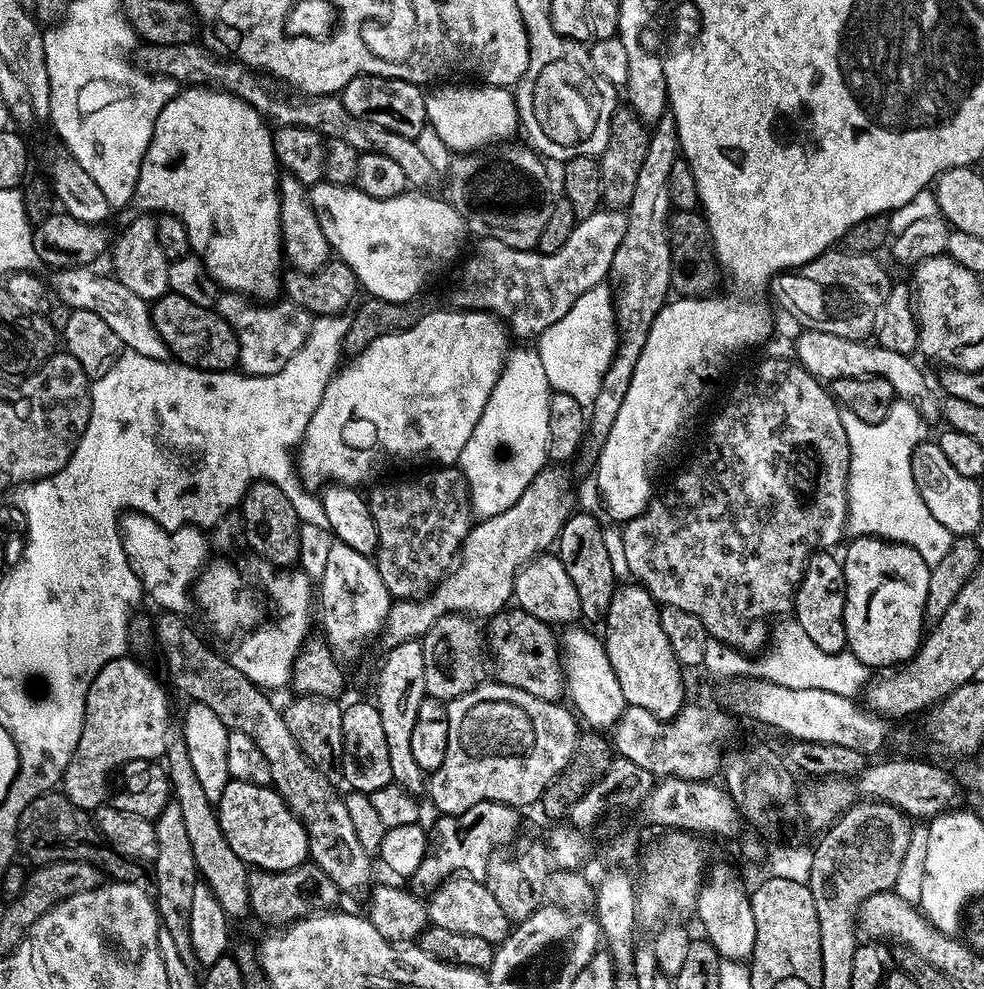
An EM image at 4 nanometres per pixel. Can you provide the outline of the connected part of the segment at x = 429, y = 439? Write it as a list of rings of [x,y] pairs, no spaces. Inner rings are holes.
[[[447,310],[448,312],[425,311],[421,320],[414,326],[410,326],[401,332],[386,334],[382,338],[374,338],[366,350],[355,353],[352,360],[343,365],[333,376],[332,381],[326,386],[322,394],[322,402],[318,402],[318,410],[314,410],[314,418],[304,431],[304,437],[300,440],[298,451],[295,453],[296,472],[300,475],[300,483],[313,486],[315,489],[323,489],[333,484],[347,484],[349,486],[371,485],[384,472],[384,467],[393,460],[396,464],[420,464],[425,460],[428,466],[452,466],[459,461],[462,450],[466,450],[466,442],[470,442],[470,434],[474,434],[474,426],[478,426],[478,418],[482,418],[482,410],[486,410],[486,402],[498,382],[500,372],[504,369],[504,361],[507,360],[510,351],[509,333],[505,325],[497,320],[490,312],[470,312],[467,310]]]

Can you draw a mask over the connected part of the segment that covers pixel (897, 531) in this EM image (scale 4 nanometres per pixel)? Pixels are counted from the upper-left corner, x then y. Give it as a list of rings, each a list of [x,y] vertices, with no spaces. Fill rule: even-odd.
[[[895,399],[882,422],[871,424],[862,422],[858,414],[841,411],[842,426],[846,426],[846,438],[850,442],[850,470],[848,471],[848,523],[847,531],[853,537],[879,536],[882,540],[891,540],[893,544],[905,544],[918,554],[922,554],[922,562],[928,565],[942,561],[949,553],[954,537],[934,514],[922,502],[922,494],[918,494],[918,486],[914,482],[912,455],[919,444],[925,443],[924,428],[926,421],[920,417],[918,410],[908,400]]]

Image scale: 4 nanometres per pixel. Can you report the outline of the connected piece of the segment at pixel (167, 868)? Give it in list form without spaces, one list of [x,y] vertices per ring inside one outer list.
[[[169,802],[162,814],[158,814],[155,820],[156,829],[154,838],[158,838],[158,854],[150,868],[150,875],[154,881],[154,903],[156,905],[156,915],[162,921],[162,927],[169,932],[174,941],[174,946],[178,946],[178,954],[182,954],[182,962],[190,969],[197,967],[194,958],[194,950],[190,946],[190,905],[194,899],[194,886],[198,883],[198,873],[194,862],[194,850],[190,850],[190,838],[186,831],[186,821],[182,819],[182,806],[175,802]]]

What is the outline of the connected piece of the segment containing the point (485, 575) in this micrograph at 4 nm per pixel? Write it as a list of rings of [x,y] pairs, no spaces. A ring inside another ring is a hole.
[[[548,466],[537,474],[534,482],[526,486],[522,498],[510,506],[510,510],[502,510],[502,514],[483,517],[479,522],[473,523],[472,529],[466,534],[464,544],[460,548],[458,563],[452,571],[428,593],[427,596],[417,600],[396,600],[392,609],[388,611],[388,620],[384,624],[382,640],[388,648],[398,646],[407,640],[422,638],[438,622],[438,618],[448,615],[450,612],[471,614],[476,618],[491,618],[498,612],[509,607],[513,599],[514,578],[516,573],[534,557],[547,553],[548,548],[557,543],[560,538],[562,526],[568,521],[577,507],[576,496],[572,493],[572,480],[563,472],[563,467]]]

